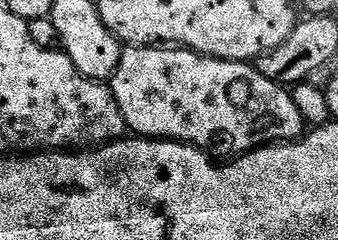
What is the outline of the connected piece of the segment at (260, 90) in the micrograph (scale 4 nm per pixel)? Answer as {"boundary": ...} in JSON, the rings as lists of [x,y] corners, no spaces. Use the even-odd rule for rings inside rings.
{"boundary":[[[169,45],[126,46],[111,86],[126,128],[134,136],[154,141],[188,143],[202,149],[208,148],[208,143],[218,143],[229,151],[237,151],[233,153],[248,153],[259,147],[294,142],[307,131],[305,118],[295,109],[292,94],[282,84],[263,77],[249,61],[233,63],[230,59],[210,59],[197,51],[174,49]]]}

